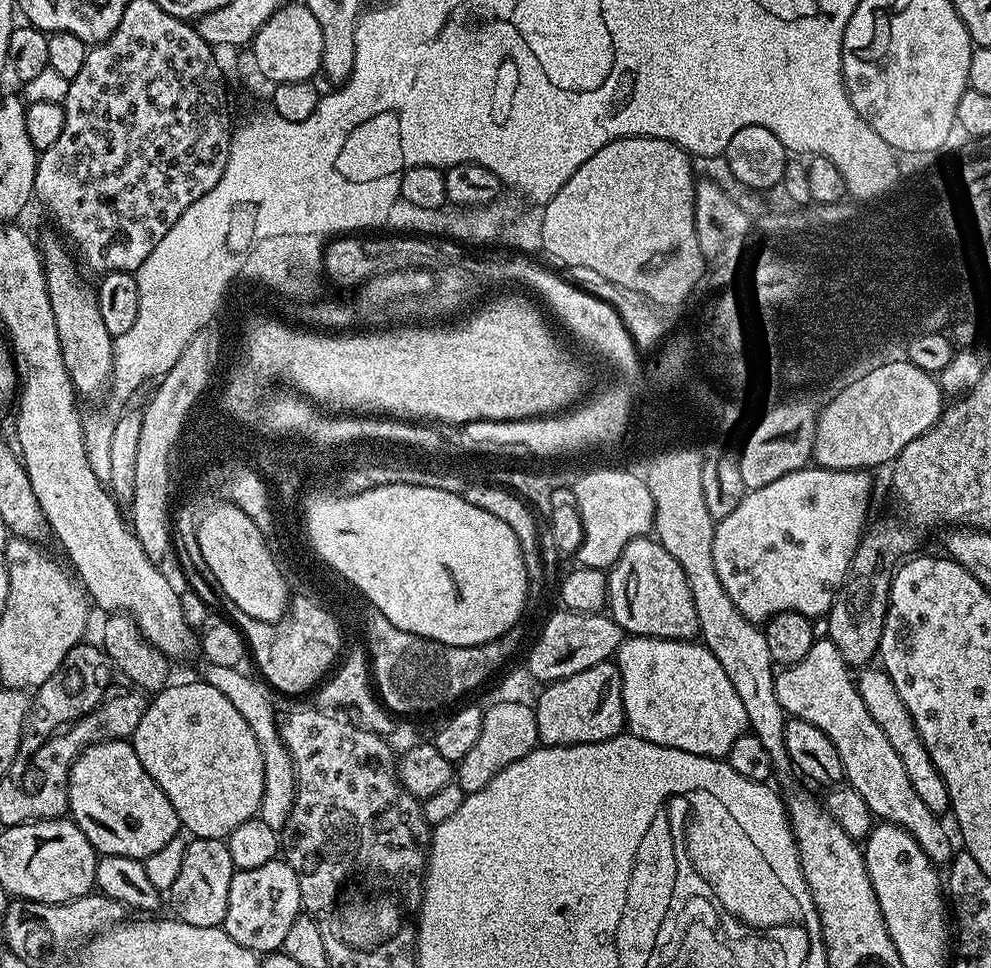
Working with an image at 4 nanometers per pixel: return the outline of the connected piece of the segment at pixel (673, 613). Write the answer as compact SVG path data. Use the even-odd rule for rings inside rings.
M639 536L631 540L622 550L622 554L607 569L608 593L606 608L614 622L625 633L634 636L657 636L668 640L692 640L699 633L698 610L694 610L694 598L690 590L688 576L678 566L678 562L660 545L660 541L648 536Z

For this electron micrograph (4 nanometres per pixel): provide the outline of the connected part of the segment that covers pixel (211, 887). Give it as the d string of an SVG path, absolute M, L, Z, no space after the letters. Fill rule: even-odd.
M192 838L186 846L186 858L182 858L182 871L170 889L175 919L190 926L219 928L226 918L226 897L230 895L230 878L237 871L230 858L230 850L224 840Z

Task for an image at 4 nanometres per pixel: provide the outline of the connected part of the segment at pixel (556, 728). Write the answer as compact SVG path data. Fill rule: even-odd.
M615 663L590 666L590 670L570 674L570 678L553 680L545 688L548 689L534 700L541 745L593 744L614 738L625 731L622 678Z

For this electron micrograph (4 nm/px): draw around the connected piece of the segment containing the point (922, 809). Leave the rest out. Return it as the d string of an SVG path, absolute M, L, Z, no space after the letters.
M817 639L801 661L781 667L777 671L778 702L789 717L818 726L818 730L822 730L830 738L830 742L834 742L834 750L838 750L838 758L842 758L847 787L858 790L858 794L862 794L866 806L870 806L873 817L902 826L916 839L918 846L922 846L922 850L930 857L933 864L947 865L954 855L954 847L952 848L952 840L948 837L947 830L940 825L941 817L932 812L930 806L926 806L926 802L918 798L914 786L910 786L910 778L906 778L906 769L902 767L902 758L898 758L894 746L890 746L886 734L882 734L882 726L878 726L878 722L870 718L870 710L866 710L866 702L862 702L853 673L848 672L851 672L850 666L842 658L838 646L830 639Z

